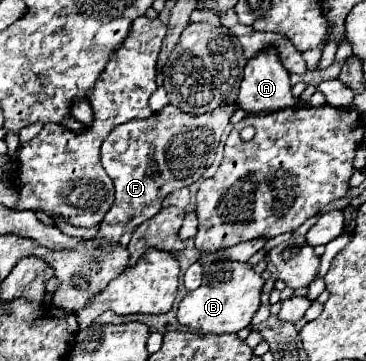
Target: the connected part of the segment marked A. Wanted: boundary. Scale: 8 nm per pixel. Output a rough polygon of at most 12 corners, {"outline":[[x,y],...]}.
{"outline":[[275,47],[247,59],[237,103],[247,113],[295,105]]}

